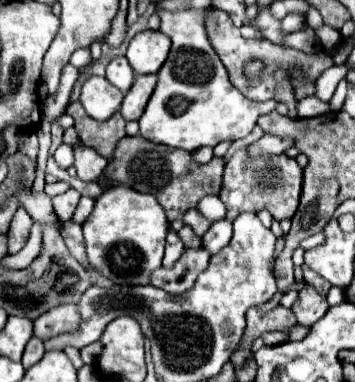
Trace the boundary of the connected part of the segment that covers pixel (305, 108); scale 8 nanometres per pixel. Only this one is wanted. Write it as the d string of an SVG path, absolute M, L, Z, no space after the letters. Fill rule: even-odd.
M312 96L312 98L304 98L298 102L298 114L300 118L312 118L312 116L322 116L330 112L330 104Z

